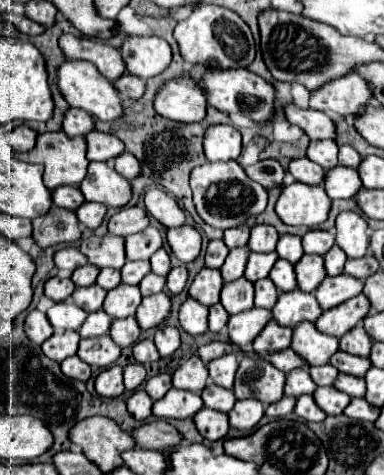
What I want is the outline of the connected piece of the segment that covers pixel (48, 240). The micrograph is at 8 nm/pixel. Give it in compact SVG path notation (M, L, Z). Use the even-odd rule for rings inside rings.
M52 206L48 214L32 220L32 238L40 248L48 248L60 242L74 242L80 238L80 222L72 210Z

